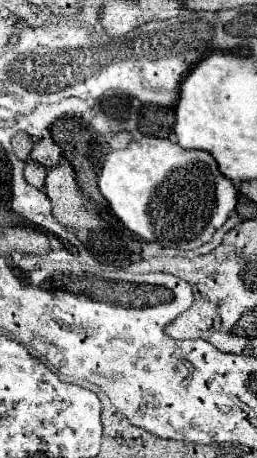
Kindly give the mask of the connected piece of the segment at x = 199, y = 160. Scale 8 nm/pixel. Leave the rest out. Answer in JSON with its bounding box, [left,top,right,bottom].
[98,136,238,250]

